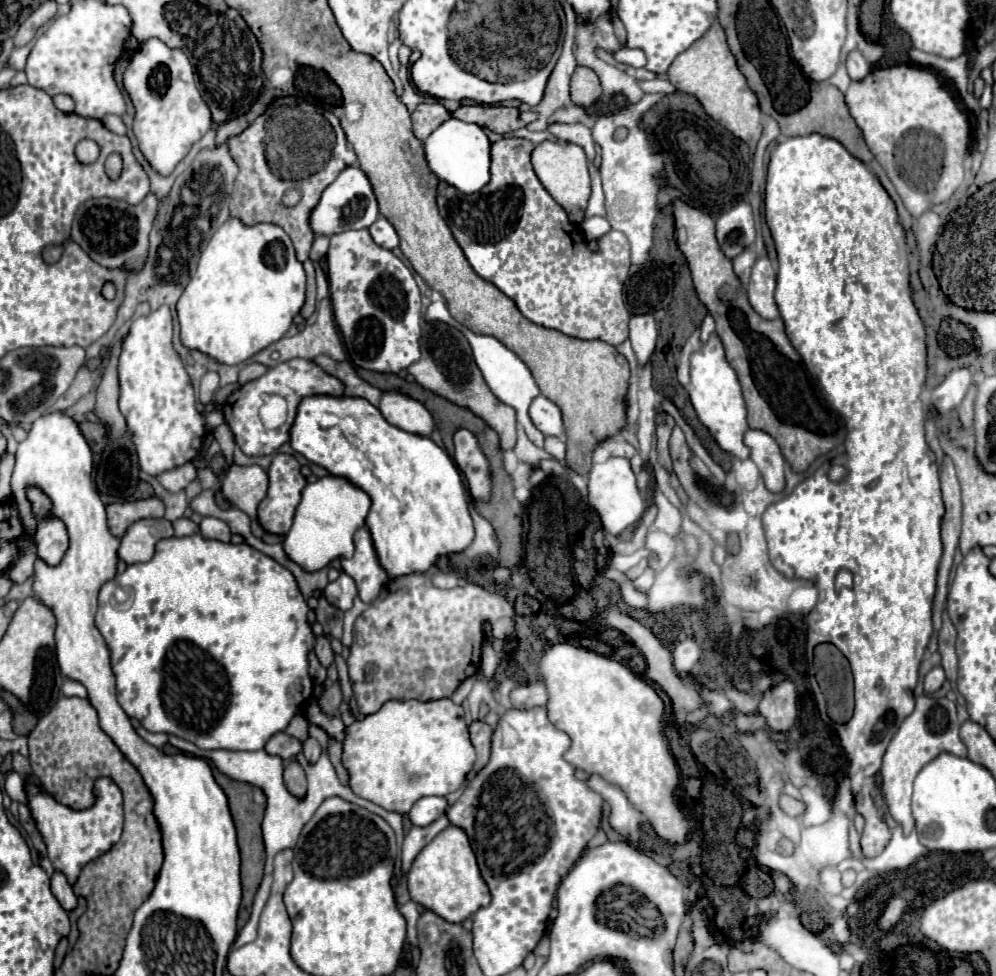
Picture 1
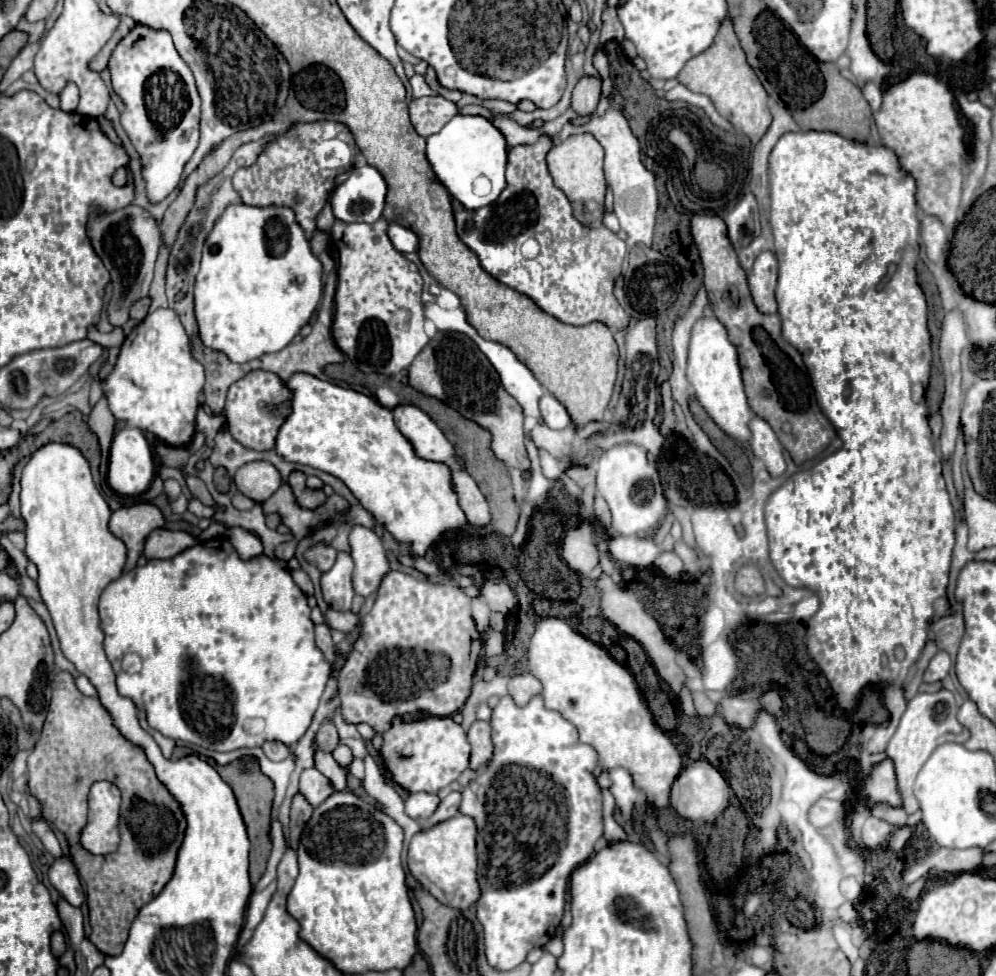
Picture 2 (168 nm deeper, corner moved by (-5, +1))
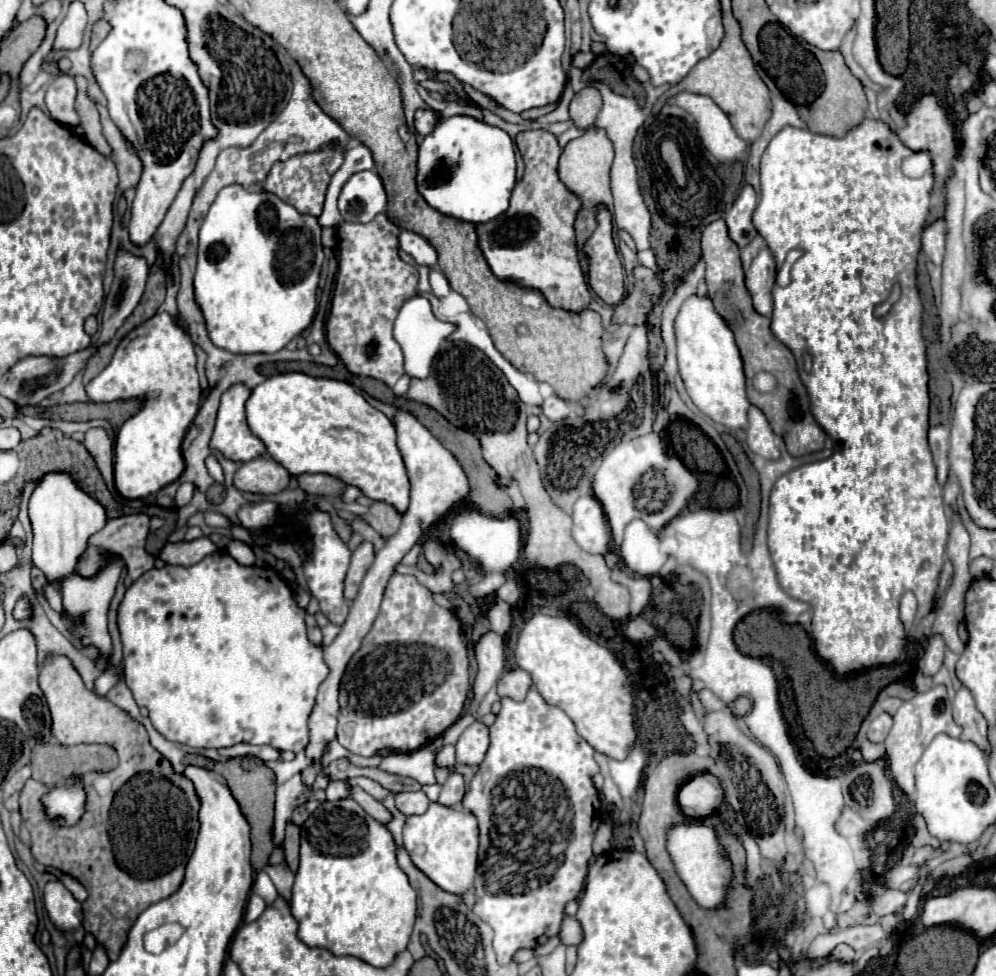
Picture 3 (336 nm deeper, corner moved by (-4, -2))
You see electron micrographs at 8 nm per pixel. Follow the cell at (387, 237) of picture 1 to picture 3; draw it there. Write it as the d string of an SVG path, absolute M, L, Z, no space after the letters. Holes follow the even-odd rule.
M402 230L400 232L400 248L410 254L418 264L422 266L436 266L438 262L438 254L436 254L436 248L420 234L416 232L408 232L408 230Z

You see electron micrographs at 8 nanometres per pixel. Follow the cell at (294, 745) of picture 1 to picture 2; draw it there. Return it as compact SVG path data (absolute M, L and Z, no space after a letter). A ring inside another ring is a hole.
M277 741L265 743L265 745L263 745L263 751L265 751L265 755L267 755L269 759L273 759L273 761L283 761L283 759L287 759L287 757L291 755L291 749L289 749L287 745L283 745L283 743L277 743Z

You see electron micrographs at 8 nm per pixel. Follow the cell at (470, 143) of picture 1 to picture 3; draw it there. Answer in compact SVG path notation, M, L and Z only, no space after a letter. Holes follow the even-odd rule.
M452 116L418 144L418 194L444 216L462 222L482 224L508 210L508 200L516 182L514 144L510 136L470 116Z

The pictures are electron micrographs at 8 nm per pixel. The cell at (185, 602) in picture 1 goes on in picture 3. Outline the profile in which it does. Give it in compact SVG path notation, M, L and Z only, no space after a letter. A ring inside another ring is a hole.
M216 552L206 556L196 566L164 566L152 568L140 576L124 594L124 600L118 608L118 630L124 644L124 682L132 690L138 706L146 706L154 728L168 740L180 742L196 748L226 748L240 742L248 744L268 744L278 750L300 752L308 744L308 716L314 706L314 698L320 682L328 676L328 666L322 660L322 648L314 646L306 638L306 612L296 606L290 586L282 576L272 568L260 566L242 566L230 554Z

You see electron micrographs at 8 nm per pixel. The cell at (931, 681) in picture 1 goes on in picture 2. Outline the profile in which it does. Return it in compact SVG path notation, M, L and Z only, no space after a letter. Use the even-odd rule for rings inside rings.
M939 651L933 659L931 659L931 663L929 663L929 667L927 667L927 671L925 671L925 681L927 683L935 683L935 681L943 681L947 675L949 675L949 669L951 669L951 661L949 661L949 655L945 653L945 651Z

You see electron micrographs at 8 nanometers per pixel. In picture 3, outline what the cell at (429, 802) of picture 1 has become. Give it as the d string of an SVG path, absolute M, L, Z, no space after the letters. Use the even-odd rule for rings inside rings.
M398 792L396 794L396 808L404 816L424 814L428 804L430 804L430 800L428 800L428 796L424 792Z

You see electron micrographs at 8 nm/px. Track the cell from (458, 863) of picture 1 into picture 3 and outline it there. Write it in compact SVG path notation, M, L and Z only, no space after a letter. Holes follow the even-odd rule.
M430 802L424 814L406 818L402 838L416 868L420 868L442 890L462 894L472 886L478 854L478 822L472 812Z

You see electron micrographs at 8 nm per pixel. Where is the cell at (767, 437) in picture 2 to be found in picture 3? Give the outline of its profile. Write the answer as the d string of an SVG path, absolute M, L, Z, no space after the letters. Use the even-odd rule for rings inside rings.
M750 406L748 410L748 428L746 428L746 442L752 452L766 460L776 460L780 456L776 442L774 442L774 432L762 414L760 408Z

